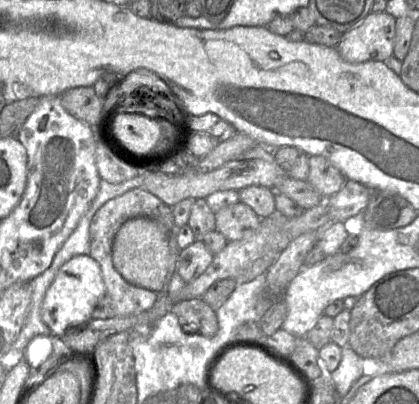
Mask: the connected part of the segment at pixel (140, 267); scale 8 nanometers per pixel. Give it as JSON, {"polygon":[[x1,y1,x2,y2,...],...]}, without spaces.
{"polygon":[[143,217,128,220,121,226,113,240,114,268,129,284,162,293,165,291,169,267,169,239,169,230,154,219]]}

